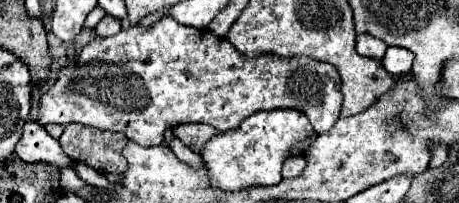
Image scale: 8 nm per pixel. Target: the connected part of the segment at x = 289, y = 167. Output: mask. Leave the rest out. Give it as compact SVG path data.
M290 156L290 158L286 158L286 162L284 162L282 178L294 178L294 176L302 174L304 168L306 168L304 156Z

